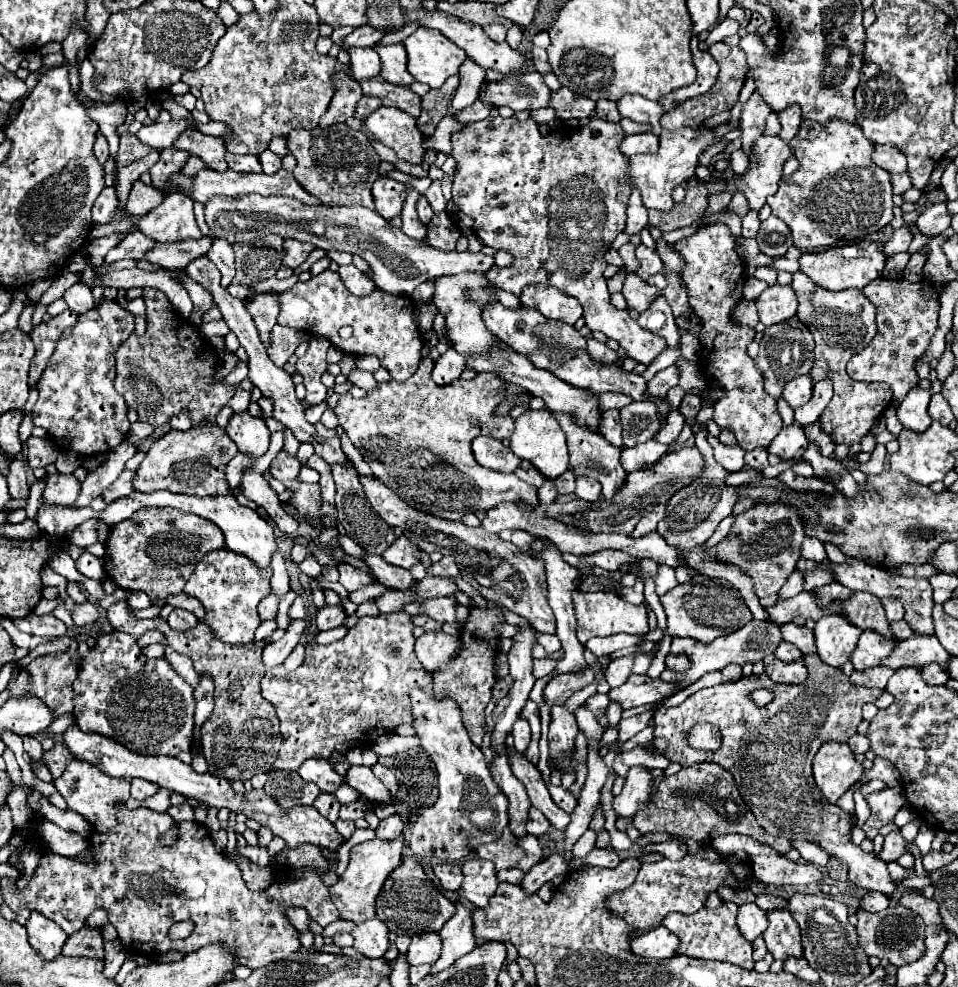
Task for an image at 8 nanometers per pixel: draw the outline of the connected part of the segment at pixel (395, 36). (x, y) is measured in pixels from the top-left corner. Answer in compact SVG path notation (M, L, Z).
M417 22L407 23L406 25L407 26L404 26L400 30L395 30L395 31L392 31L392 33L385 34L382 37L381 41L379 41L379 43L377 43L377 45L401 43L401 42L403 42L403 40L406 37L411 35L411 33L413 33L417 29L417 27L419 27L419 23L417 23Z

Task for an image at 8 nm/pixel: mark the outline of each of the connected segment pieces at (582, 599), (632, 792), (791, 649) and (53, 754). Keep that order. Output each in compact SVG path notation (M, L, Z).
M573 591L573 607L577 619L577 637L587 643L591 637L609 637L615 633L647 633L647 611L643 605L631 605L621 595L611 591Z
M643 765L631 767L621 795L617 795L613 799L615 815L621 819L633 819L637 809L641 809L645 803L649 803L651 781L653 781L653 777Z
M781 643L779 647L777 647L777 659L781 659L781 661L799 661L803 655L801 655L801 651L795 647L795 645L789 645L789 643Z
M61 741L55 743L55 747L53 747L51 751L45 751L45 753L43 753L43 761L45 761L47 769L51 771L53 779L61 777L61 773L65 771L65 767L67 767L67 763L69 763L71 759L73 759L73 755L65 749L65 745L61 745Z

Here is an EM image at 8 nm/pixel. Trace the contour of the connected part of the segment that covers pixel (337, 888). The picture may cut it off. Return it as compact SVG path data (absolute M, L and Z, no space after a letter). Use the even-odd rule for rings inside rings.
M399 837L395 841L373 839L367 843L359 843L351 849L351 857L349 857L349 865L347 865L345 873L339 875L339 881L329 887L329 897L333 899L333 903L339 911L339 919L361 923L369 917L375 917L377 893L381 891L385 877L389 877L393 867L397 867L401 863L401 847L403 847L403 839Z

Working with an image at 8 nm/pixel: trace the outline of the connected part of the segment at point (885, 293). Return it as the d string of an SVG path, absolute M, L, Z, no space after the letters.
M879 277L877 281L871 281L863 289L863 293L877 307L879 329L873 341L863 351L859 351L857 355L849 359L847 373L855 381L887 383L893 389L891 405L899 407L907 391L919 383L919 377L915 373L915 361L925 353L933 333L937 331L939 303L925 301L921 297L921 283L909 283L905 279L889 281L889 279Z

